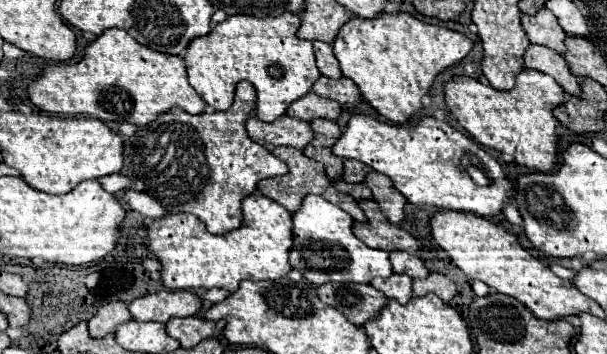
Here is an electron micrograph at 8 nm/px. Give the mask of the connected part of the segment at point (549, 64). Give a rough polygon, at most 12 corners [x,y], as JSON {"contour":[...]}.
{"contour":[[532,44],[526,68],[552,76],[568,94],[582,96],[578,78],[554,50]]}

